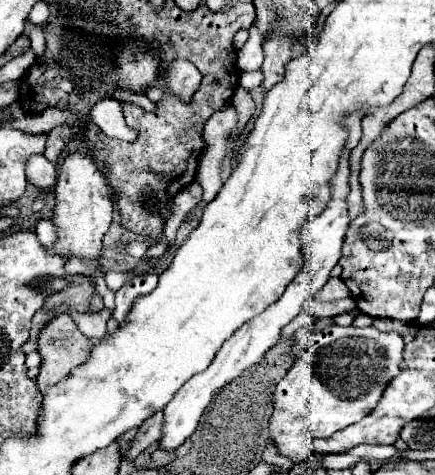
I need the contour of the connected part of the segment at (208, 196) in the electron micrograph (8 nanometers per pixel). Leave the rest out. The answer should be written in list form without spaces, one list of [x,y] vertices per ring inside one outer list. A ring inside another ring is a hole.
[[[231,102],[225,104],[221,110],[213,112],[211,118],[205,122],[205,130],[203,130],[205,148],[199,156],[199,168],[195,178],[195,182],[199,182],[203,188],[203,198],[197,204],[195,224],[201,220],[199,210],[217,196],[217,192],[225,182],[221,178],[221,162],[231,152],[229,140],[233,138],[235,130],[237,130],[237,110]]]

